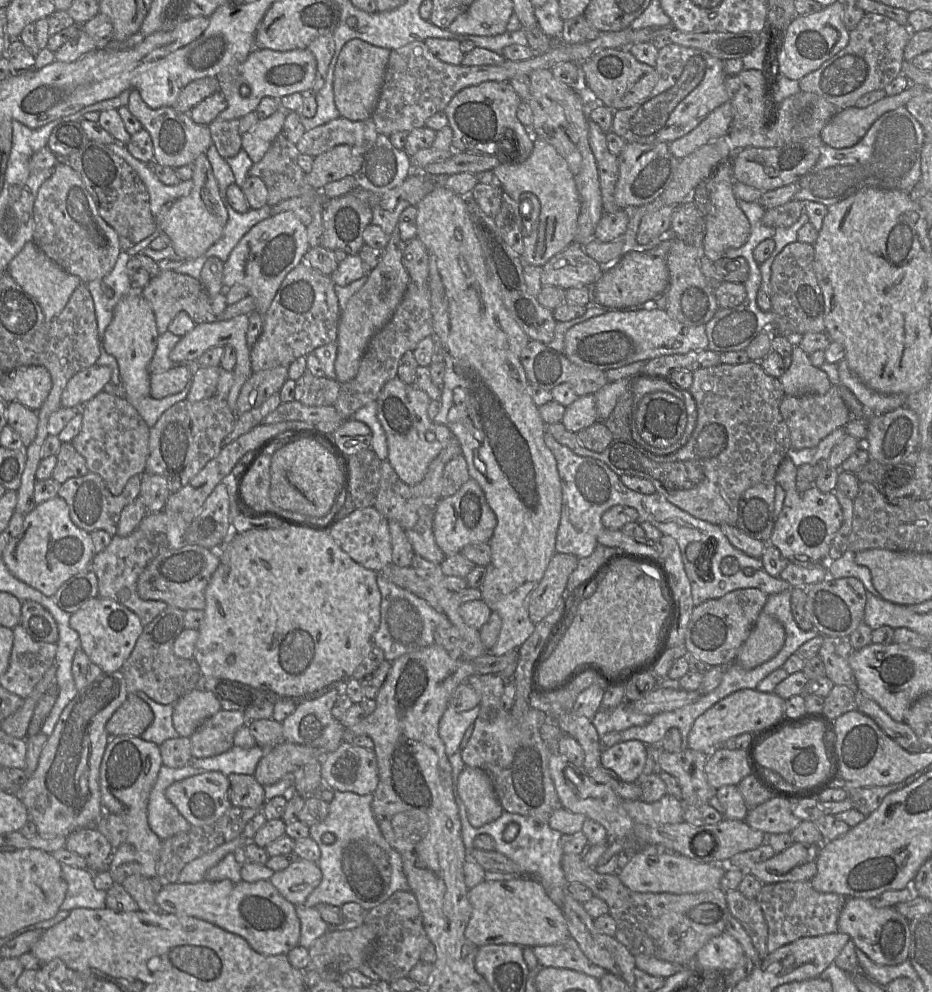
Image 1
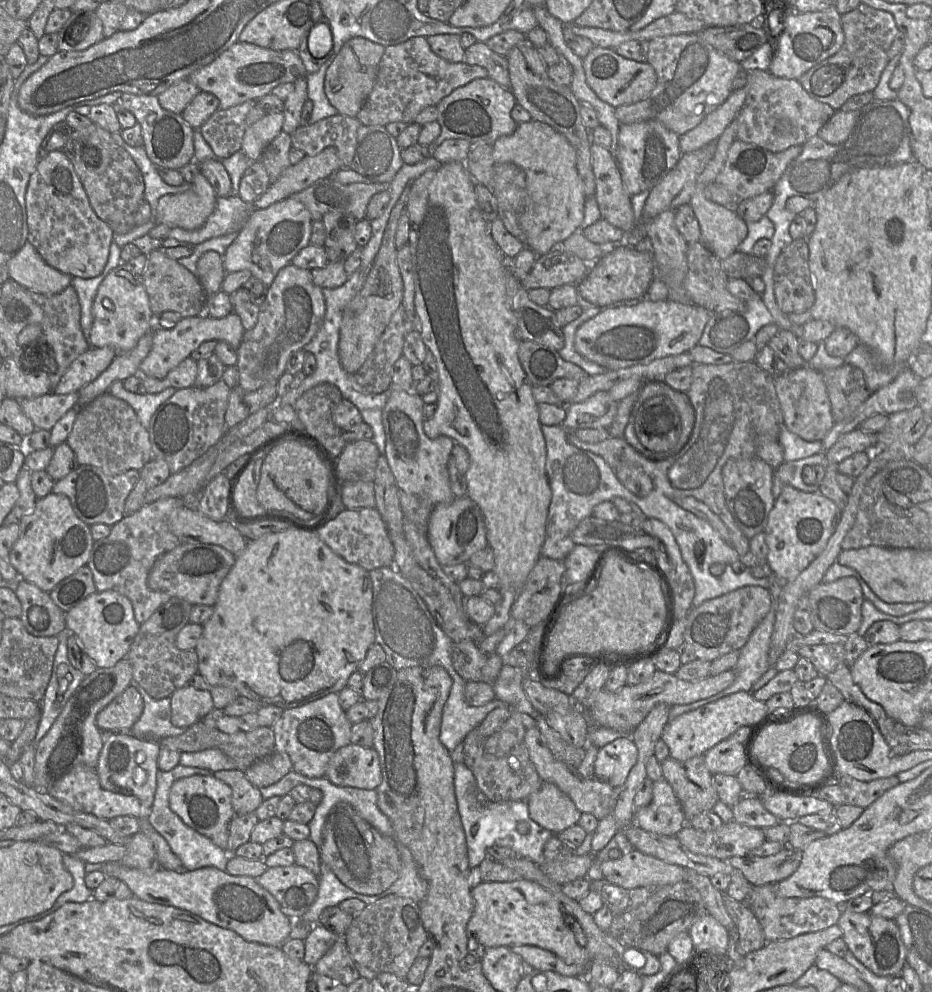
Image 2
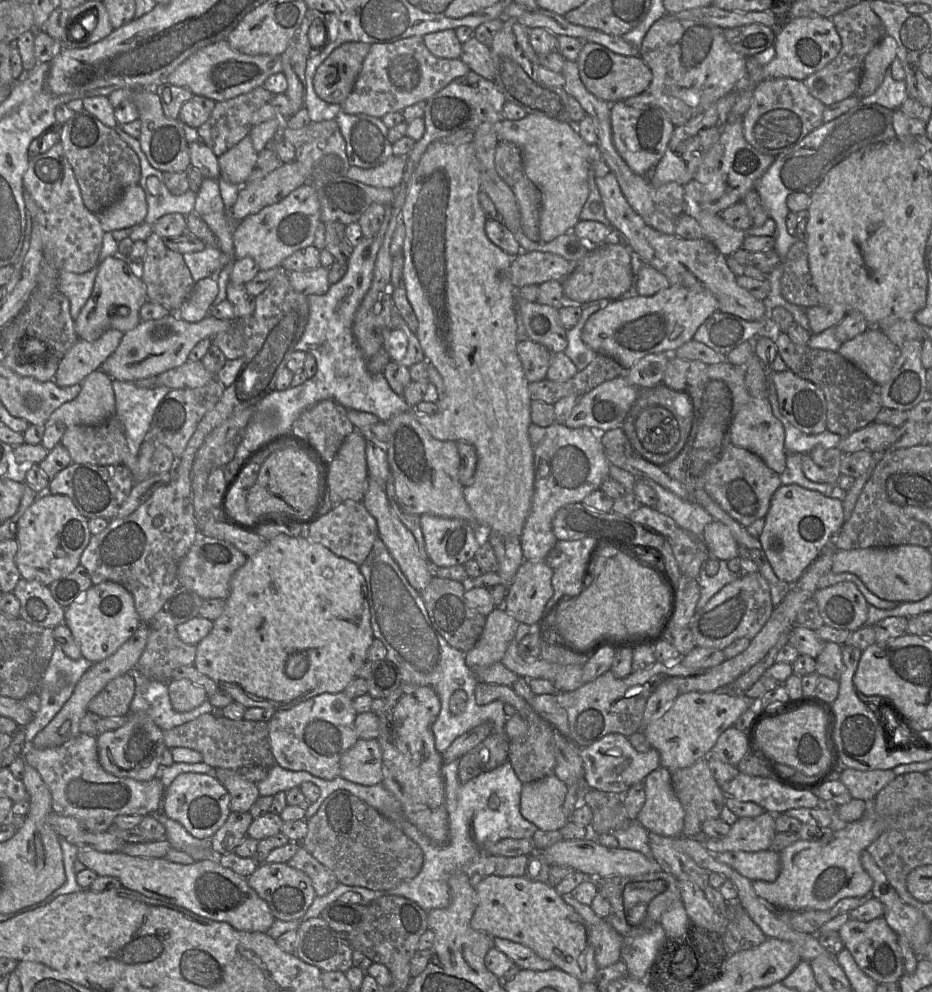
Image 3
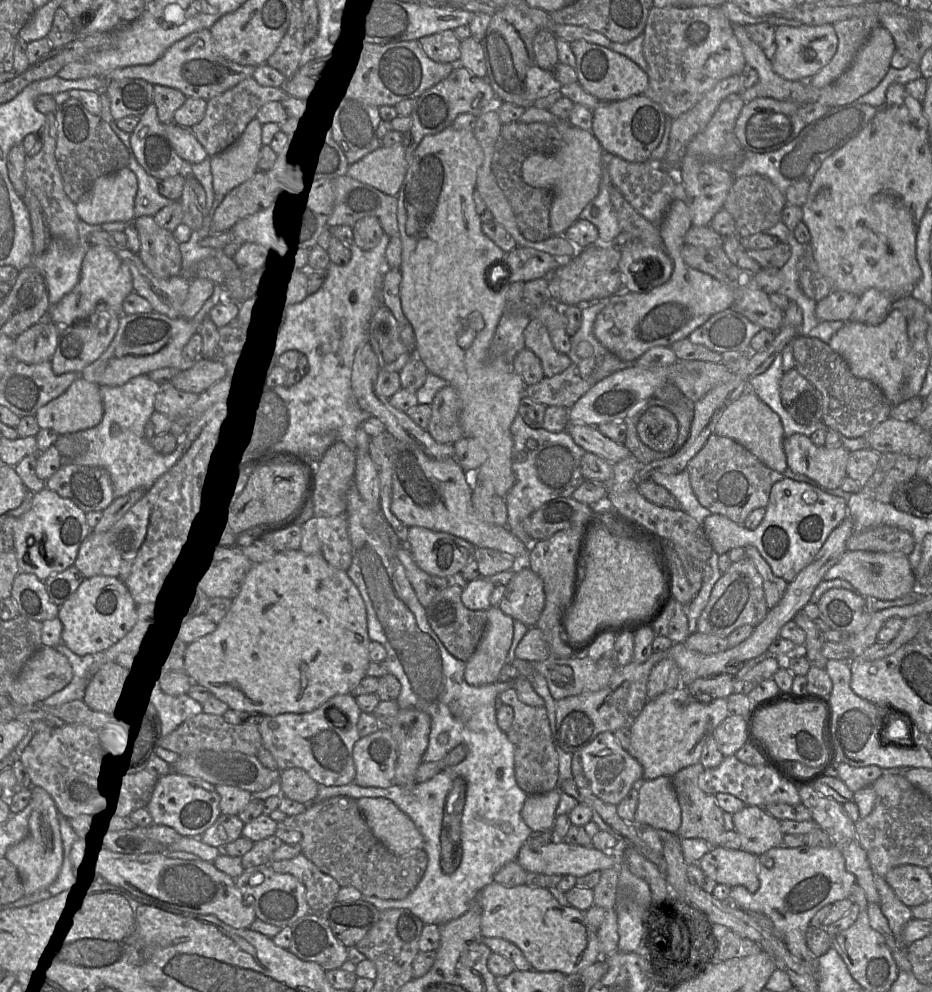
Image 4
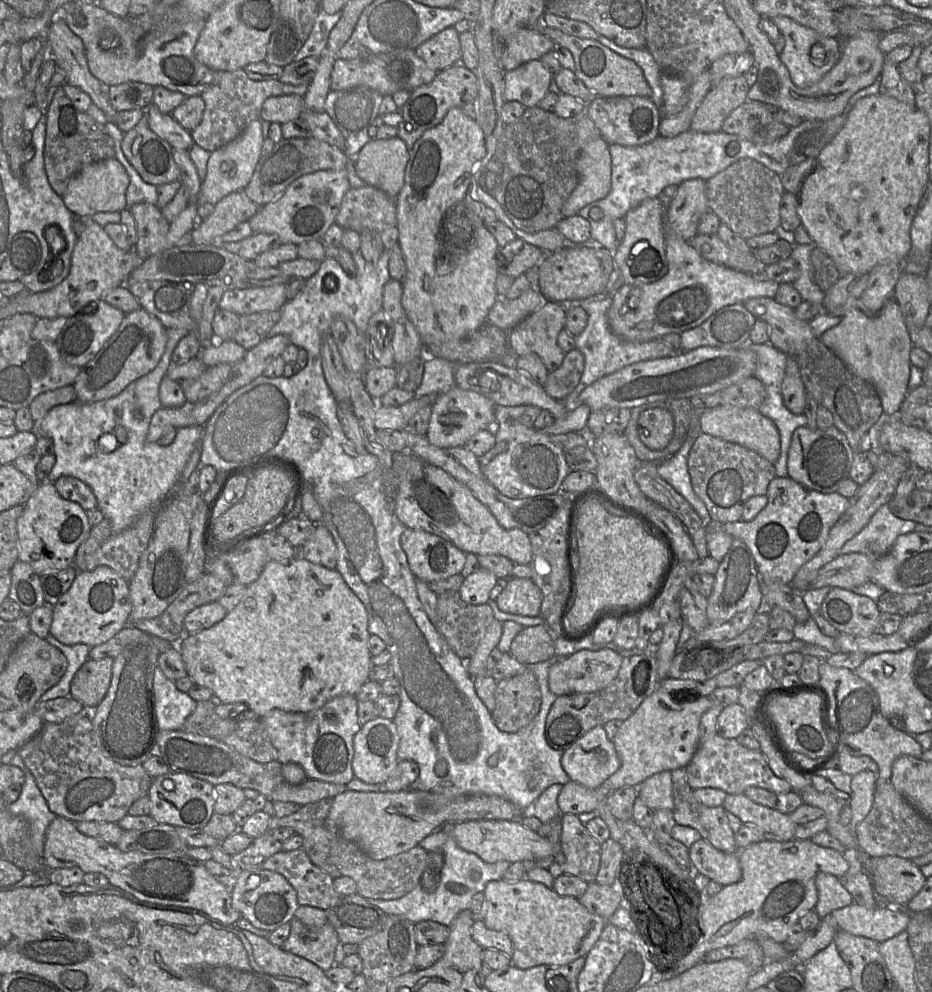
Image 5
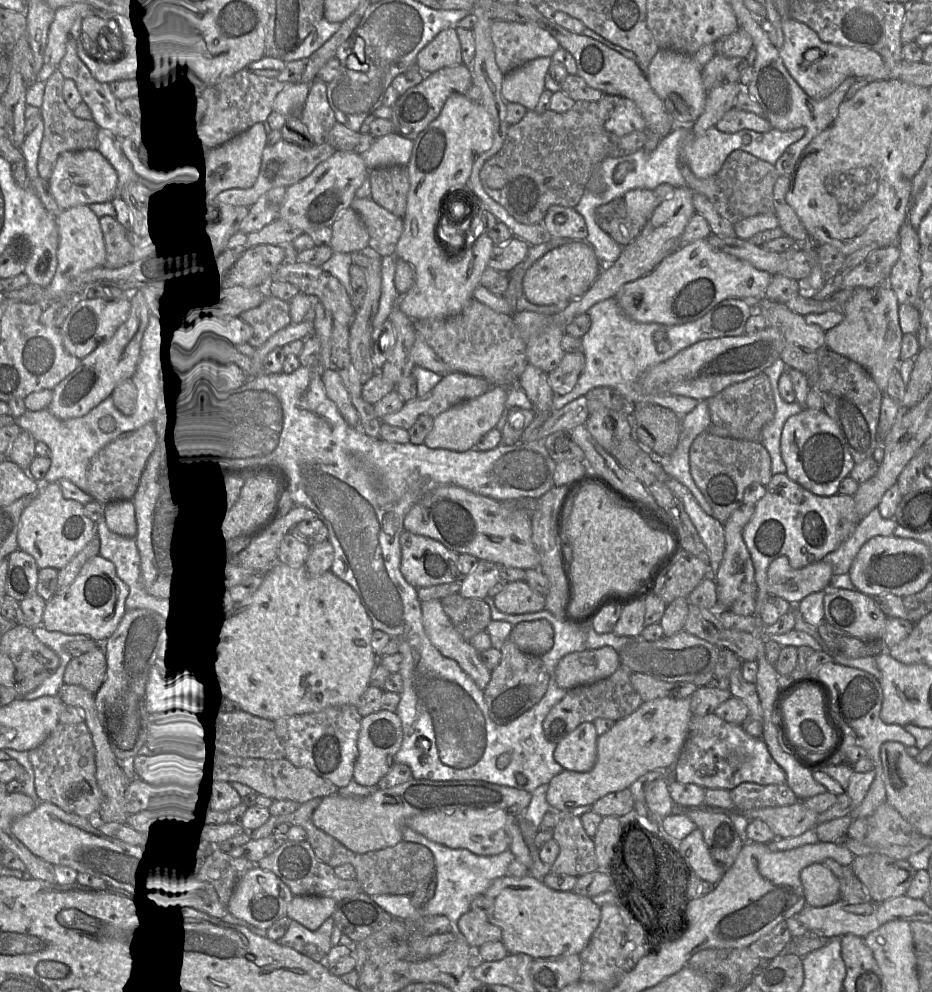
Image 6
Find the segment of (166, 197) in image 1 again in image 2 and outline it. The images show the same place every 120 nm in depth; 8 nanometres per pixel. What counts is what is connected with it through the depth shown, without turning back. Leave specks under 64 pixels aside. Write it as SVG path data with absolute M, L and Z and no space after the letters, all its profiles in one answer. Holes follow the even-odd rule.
M120 132L114 133L112 136L114 141L131 155L143 175L145 184L144 198L150 204L151 208L150 220L156 219L157 206L161 197L185 193L191 188L192 184L187 183L178 187L166 184L159 175L159 169L147 156L144 147L128 145Z

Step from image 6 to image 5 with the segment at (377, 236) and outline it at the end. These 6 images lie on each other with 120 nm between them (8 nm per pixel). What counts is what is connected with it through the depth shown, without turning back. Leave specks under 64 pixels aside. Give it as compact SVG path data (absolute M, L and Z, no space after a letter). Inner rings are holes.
M370 185L346 192L335 223L359 233L378 232L386 250L398 244L396 199Z

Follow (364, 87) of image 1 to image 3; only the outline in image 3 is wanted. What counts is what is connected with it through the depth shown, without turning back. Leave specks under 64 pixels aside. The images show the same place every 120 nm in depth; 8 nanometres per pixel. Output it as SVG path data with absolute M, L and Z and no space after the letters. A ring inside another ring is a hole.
M346 42L317 68L313 86L319 98L341 105L352 92L370 44Z

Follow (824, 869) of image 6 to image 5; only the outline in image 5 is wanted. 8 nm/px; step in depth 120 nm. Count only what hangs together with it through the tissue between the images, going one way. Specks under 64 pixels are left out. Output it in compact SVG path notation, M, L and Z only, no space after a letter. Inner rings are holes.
M824 872L817 873L815 885L818 898L814 910L821 919L832 911L844 908L854 902L852 895L843 886L841 879L834 875Z

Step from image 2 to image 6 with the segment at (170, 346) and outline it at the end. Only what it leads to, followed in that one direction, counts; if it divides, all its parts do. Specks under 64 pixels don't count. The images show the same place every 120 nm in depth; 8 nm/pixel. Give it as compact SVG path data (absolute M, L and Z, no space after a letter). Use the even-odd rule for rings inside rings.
M143 290L131 292L130 301L128 320L118 328L111 339L81 359L78 367L53 388L48 410L57 418L66 420L86 415L110 397L119 383L132 378L139 359L142 339L151 322L152 314Z

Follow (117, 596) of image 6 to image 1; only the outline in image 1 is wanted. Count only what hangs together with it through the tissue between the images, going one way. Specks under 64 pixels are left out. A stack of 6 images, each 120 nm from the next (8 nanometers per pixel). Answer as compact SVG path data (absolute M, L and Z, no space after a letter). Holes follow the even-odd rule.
M99 596L72 613L69 624L79 635L81 649L104 673L113 673L122 668L144 628L139 617L130 609L115 600Z

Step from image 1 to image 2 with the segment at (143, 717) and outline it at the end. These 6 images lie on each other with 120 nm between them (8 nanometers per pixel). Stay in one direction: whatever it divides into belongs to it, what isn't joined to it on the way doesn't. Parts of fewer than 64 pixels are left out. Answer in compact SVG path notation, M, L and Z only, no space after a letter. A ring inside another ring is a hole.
M130 685L97 714L96 724L102 732L130 730L139 720L143 708L141 694Z

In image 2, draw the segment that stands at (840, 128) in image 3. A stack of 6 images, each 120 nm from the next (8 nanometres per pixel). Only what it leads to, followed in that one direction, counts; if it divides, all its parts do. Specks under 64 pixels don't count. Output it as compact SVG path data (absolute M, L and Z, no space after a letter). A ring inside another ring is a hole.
M876 100L863 106L859 111L855 125L847 140L833 145L825 142L819 135L813 136L802 145L802 152L792 160L772 189L774 199L772 206L765 214L774 224L772 244L765 256L766 269L761 278L765 284L762 301L780 329L791 331L802 339L804 327L791 323L788 315L777 305L774 294L773 272L776 259L781 251L792 243L789 226L796 215L786 209L787 199L800 196L815 203L846 173L859 168L890 167L909 162L913 159L911 148L912 133L909 124L909 108L900 100Z

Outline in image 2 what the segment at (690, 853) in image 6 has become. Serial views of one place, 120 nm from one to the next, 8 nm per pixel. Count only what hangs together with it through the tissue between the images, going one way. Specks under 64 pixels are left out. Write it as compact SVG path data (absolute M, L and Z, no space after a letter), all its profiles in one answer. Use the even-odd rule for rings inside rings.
M787 845L782 851L767 857L733 856L727 862L752 886L778 883L791 876L799 867L802 850Z

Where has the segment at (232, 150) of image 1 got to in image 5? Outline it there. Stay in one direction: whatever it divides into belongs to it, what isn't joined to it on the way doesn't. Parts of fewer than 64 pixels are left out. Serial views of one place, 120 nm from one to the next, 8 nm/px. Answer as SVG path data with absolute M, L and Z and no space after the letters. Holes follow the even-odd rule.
M243 69L224 72L218 84L201 94L205 111L201 123L191 132L192 138L200 147L213 152L238 138L251 122L260 119L262 106L268 98L291 94L304 98L308 87L308 84L294 86L280 80L252 80Z

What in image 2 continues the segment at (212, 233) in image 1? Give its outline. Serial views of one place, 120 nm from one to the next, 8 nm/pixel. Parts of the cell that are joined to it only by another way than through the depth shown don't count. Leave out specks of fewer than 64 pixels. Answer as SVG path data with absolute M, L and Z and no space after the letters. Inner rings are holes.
M198 173L187 192L159 199L155 221L170 228L196 230L215 210L217 197L209 181Z

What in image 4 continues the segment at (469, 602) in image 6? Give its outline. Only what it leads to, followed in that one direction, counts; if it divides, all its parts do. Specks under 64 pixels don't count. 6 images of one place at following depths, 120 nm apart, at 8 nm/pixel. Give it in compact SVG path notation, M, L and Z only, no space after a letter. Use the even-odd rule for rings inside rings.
M460 586L437 588L434 598L426 607L426 616L431 629L447 651L455 658L466 662L483 635L487 623L487 610L471 610L464 606L461 601L462 590Z

